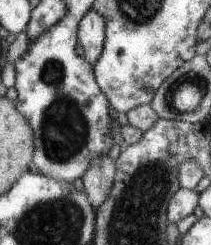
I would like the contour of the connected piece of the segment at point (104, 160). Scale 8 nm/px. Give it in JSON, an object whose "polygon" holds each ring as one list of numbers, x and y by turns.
{"polygon":[[106,154,98,155,84,171,81,177,83,192,94,210,105,201,105,196,113,185,115,172,116,162]]}

